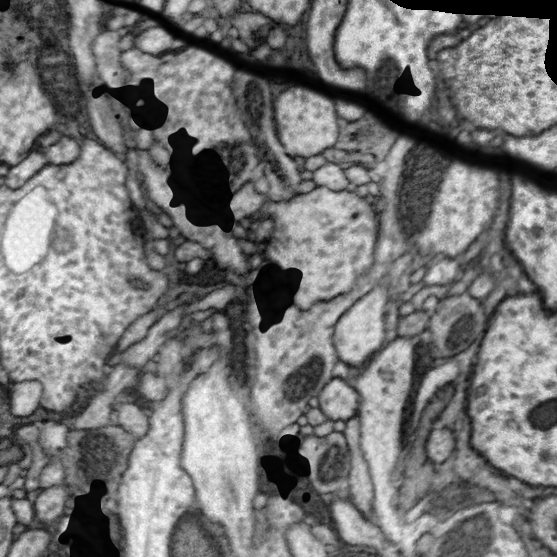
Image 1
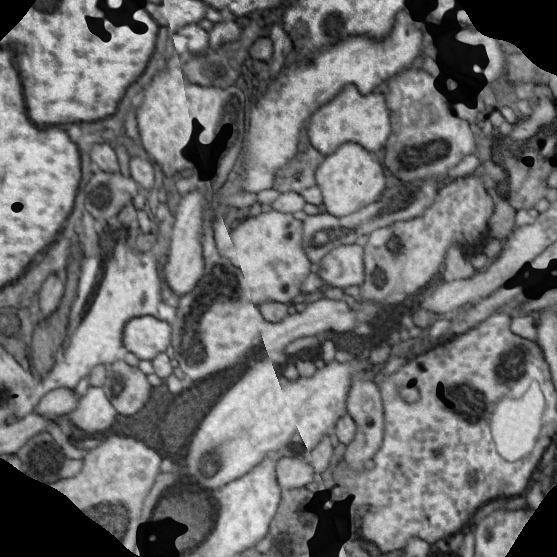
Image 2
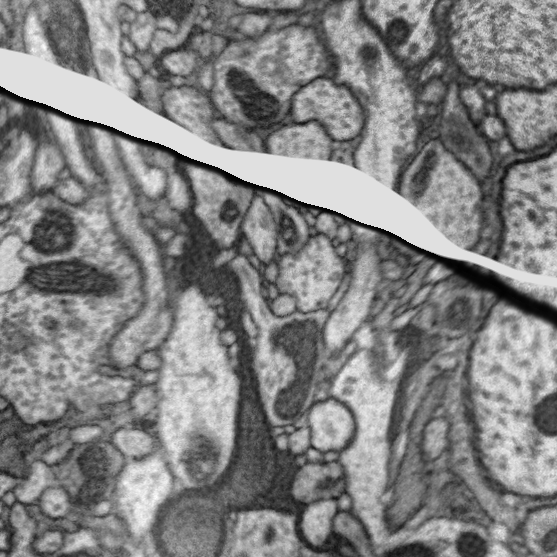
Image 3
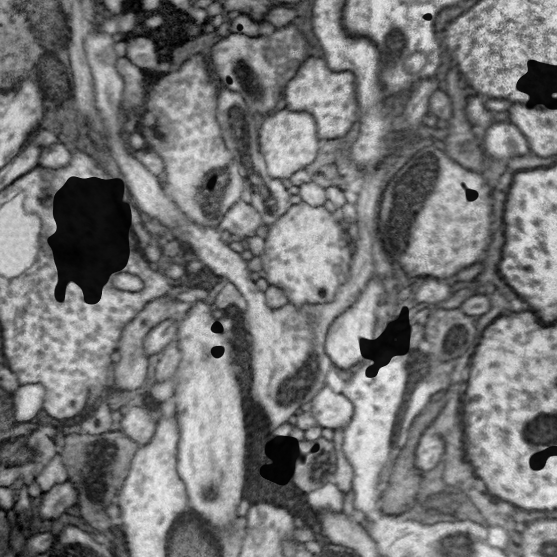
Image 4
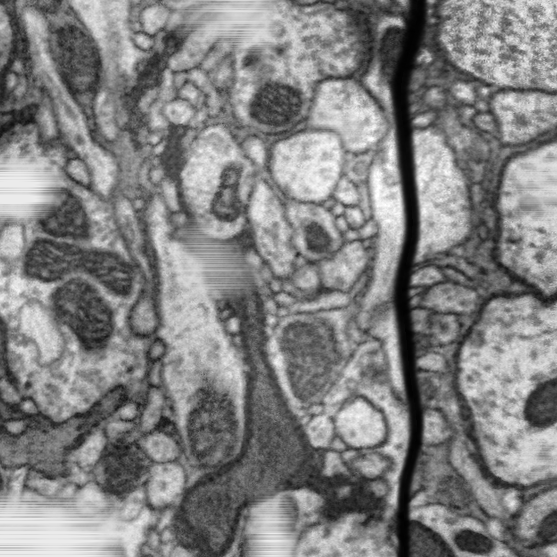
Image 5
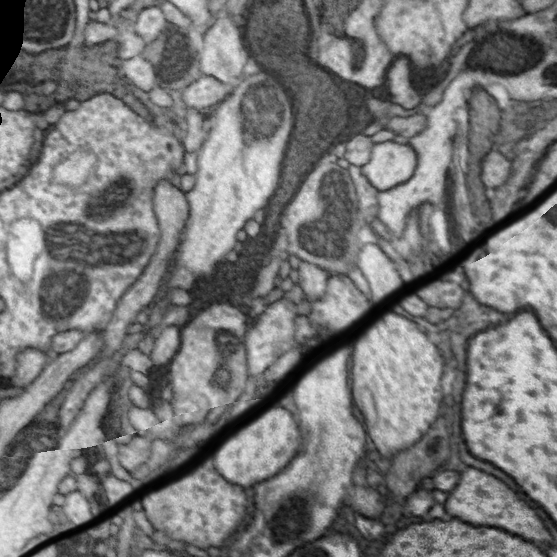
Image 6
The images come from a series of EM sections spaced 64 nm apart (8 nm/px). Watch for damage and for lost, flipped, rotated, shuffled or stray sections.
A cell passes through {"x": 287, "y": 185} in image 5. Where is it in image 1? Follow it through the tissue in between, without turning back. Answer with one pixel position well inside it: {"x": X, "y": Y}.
{"x": 306, "y": 118}

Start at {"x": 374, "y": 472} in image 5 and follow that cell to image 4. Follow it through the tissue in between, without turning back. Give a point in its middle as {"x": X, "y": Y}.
{"x": 313, "y": 465}

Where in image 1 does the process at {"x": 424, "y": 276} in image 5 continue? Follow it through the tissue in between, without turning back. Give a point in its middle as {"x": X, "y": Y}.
{"x": 445, "y": 271}

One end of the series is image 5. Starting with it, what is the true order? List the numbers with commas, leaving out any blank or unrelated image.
5, 6, 3, 2, 4, 1

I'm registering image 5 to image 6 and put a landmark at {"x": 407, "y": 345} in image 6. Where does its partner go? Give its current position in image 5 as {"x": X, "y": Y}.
{"x": 426, "y": 236}

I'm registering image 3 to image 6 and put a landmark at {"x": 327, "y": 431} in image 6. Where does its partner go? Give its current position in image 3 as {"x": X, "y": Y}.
{"x": 386, "y": 136}

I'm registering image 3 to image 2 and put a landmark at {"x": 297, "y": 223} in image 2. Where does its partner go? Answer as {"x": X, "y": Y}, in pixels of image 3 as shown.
{"x": 308, "y": 230}

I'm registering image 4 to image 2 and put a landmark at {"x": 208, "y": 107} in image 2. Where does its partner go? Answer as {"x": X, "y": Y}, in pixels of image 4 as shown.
{"x": 449, "y": 179}

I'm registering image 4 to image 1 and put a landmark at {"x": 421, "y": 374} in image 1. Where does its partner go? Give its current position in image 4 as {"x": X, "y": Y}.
{"x": 412, "y": 387}

